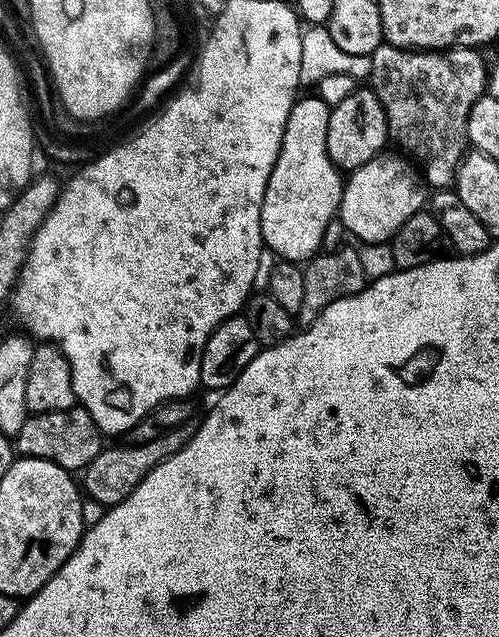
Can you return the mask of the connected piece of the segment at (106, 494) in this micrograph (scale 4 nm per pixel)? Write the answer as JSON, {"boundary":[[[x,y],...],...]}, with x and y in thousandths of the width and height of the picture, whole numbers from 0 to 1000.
{"boundary":[[[361,670],[323,681],[321,686],[299,695],[283,695],[281,699],[248,695],[248,699],[234,700],[232,705],[200,703],[198,713],[174,728],[172,736],[164,738],[164,772],[180,785],[202,790],[210,796],[242,790],[285,758],[291,746],[299,746],[299,739],[307,739],[323,725],[339,721],[353,708],[365,705],[375,697],[383,681],[381,672]]]}

